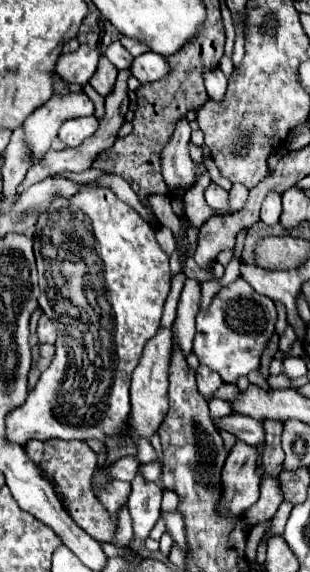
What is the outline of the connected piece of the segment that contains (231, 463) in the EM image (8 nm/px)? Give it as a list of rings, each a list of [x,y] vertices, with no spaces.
[[[234,444],[232,452],[226,458],[222,468],[222,500],[218,504],[220,516],[242,516],[260,496],[260,474],[258,474],[258,452],[254,446],[248,444]]]

